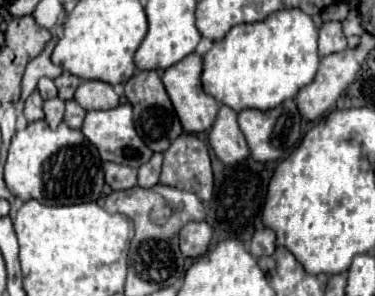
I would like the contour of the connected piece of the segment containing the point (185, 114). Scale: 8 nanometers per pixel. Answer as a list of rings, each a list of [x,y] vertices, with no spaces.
[[[189,54],[185,56],[181,62],[169,66],[163,72],[163,84],[165,90],[175,106],[175,112],[179,114],[179,120],[183,124],[185,132],[205,132],[209,126],[213,126],[215,116],[219,112],[219,102],[215,98],[211,98],[209,94],[205,94],[203,86],[201,86],[201,72],[203,72],[203,58],[199,54]]]

